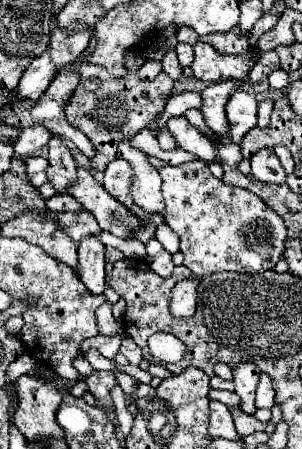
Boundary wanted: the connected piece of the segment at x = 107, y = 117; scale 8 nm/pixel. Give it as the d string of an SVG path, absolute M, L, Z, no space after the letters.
M132 50L126 60L126 78L112 78L102 66L96 64L74 64L80 82L76 86L76 92L72 92L70 96L70 102L66 102L64 112L68 116L68 122L82 130L96 146L96 158L92 158L92 166L100 172L106 168L108 162L116 158L118 144L126 140L126 136L132 138L146 128L148 122L152 122L164 110L168 98L172 96L174 80L170 80L170 76L166 76L164 72L158 74L154 80L142 80L138 76L138 68L144 62L146 52Z

